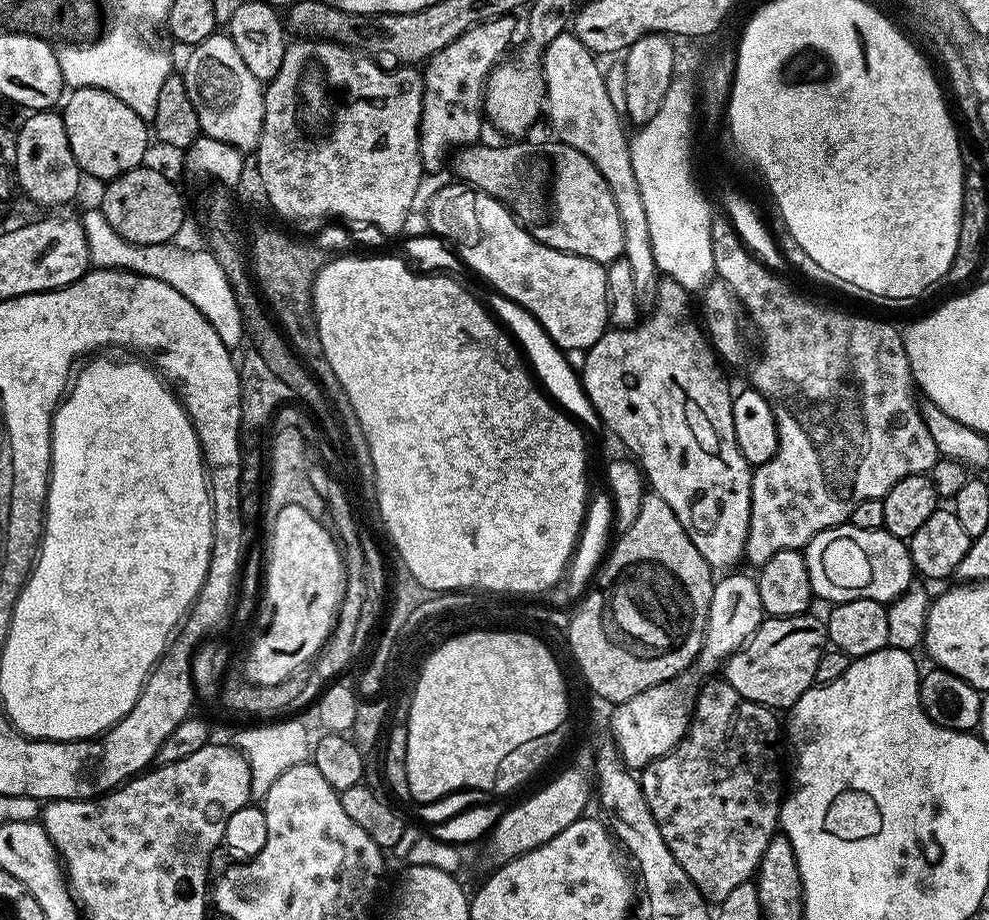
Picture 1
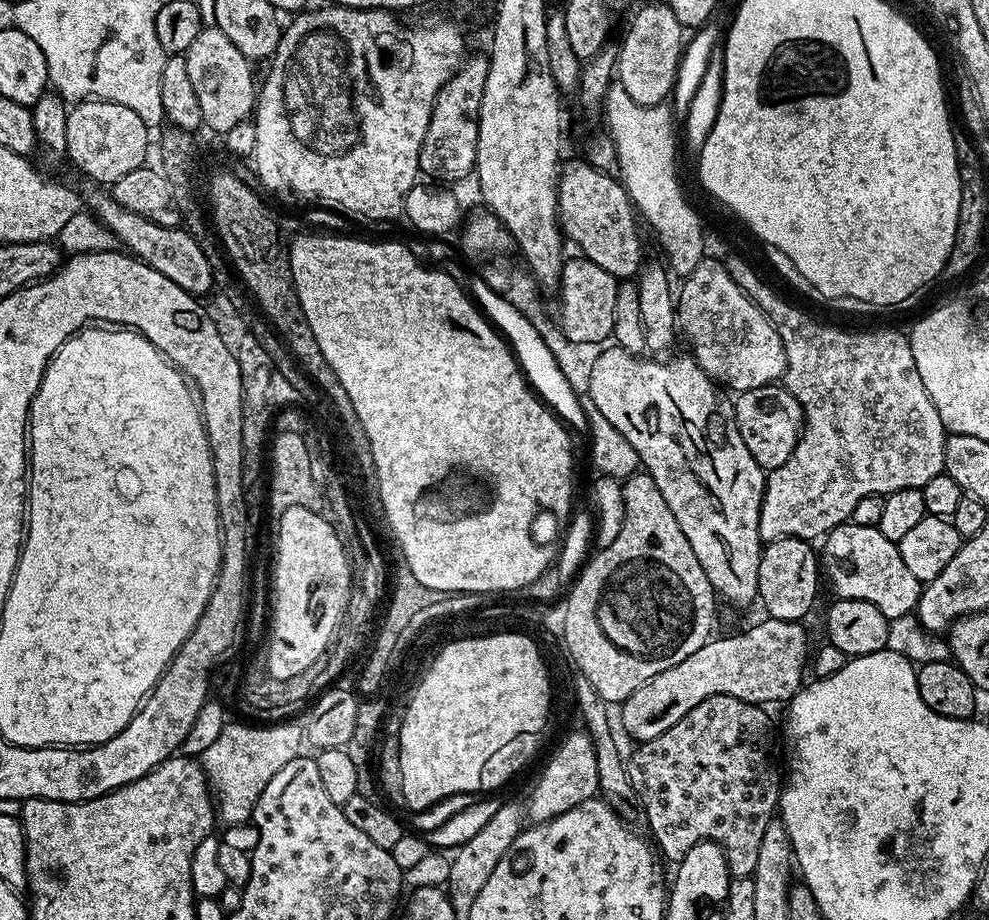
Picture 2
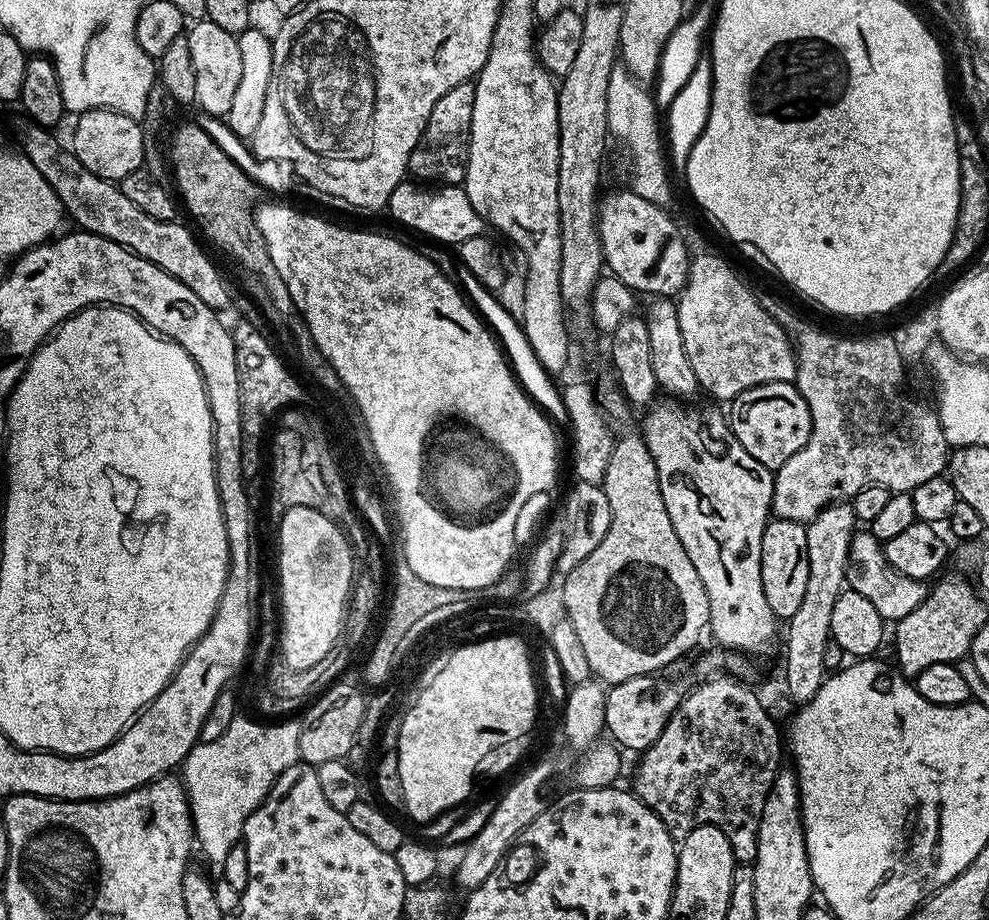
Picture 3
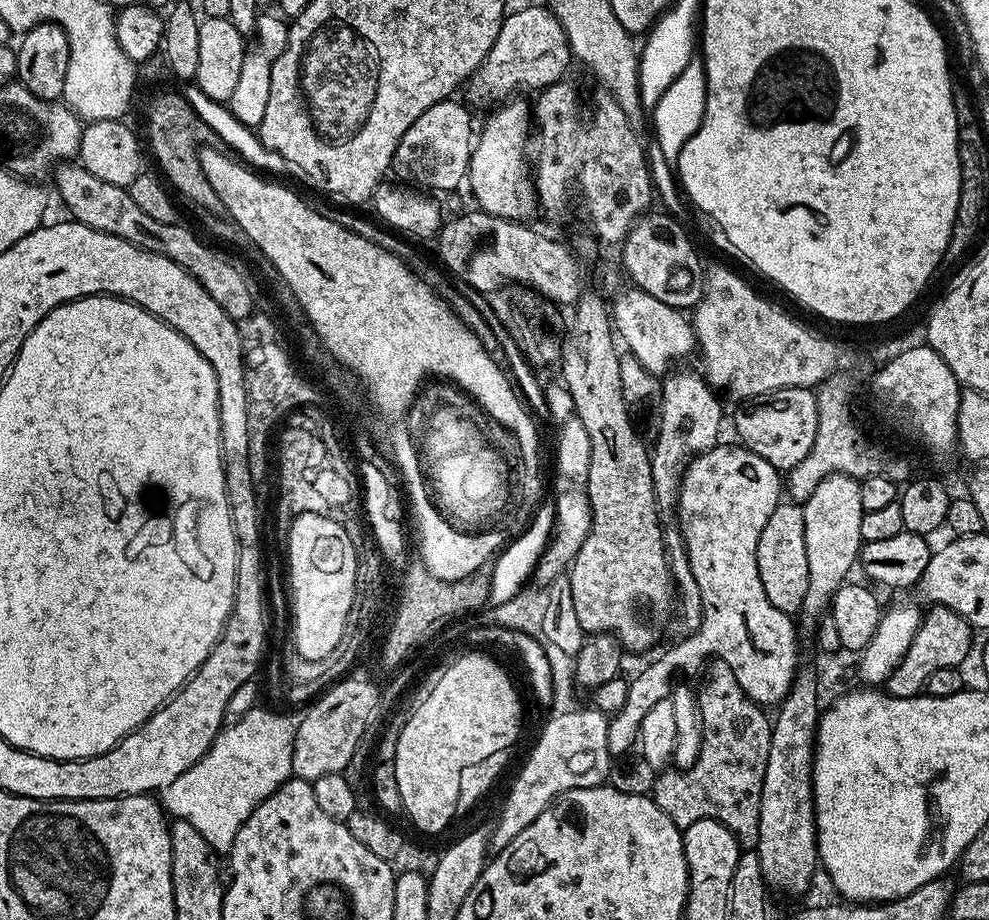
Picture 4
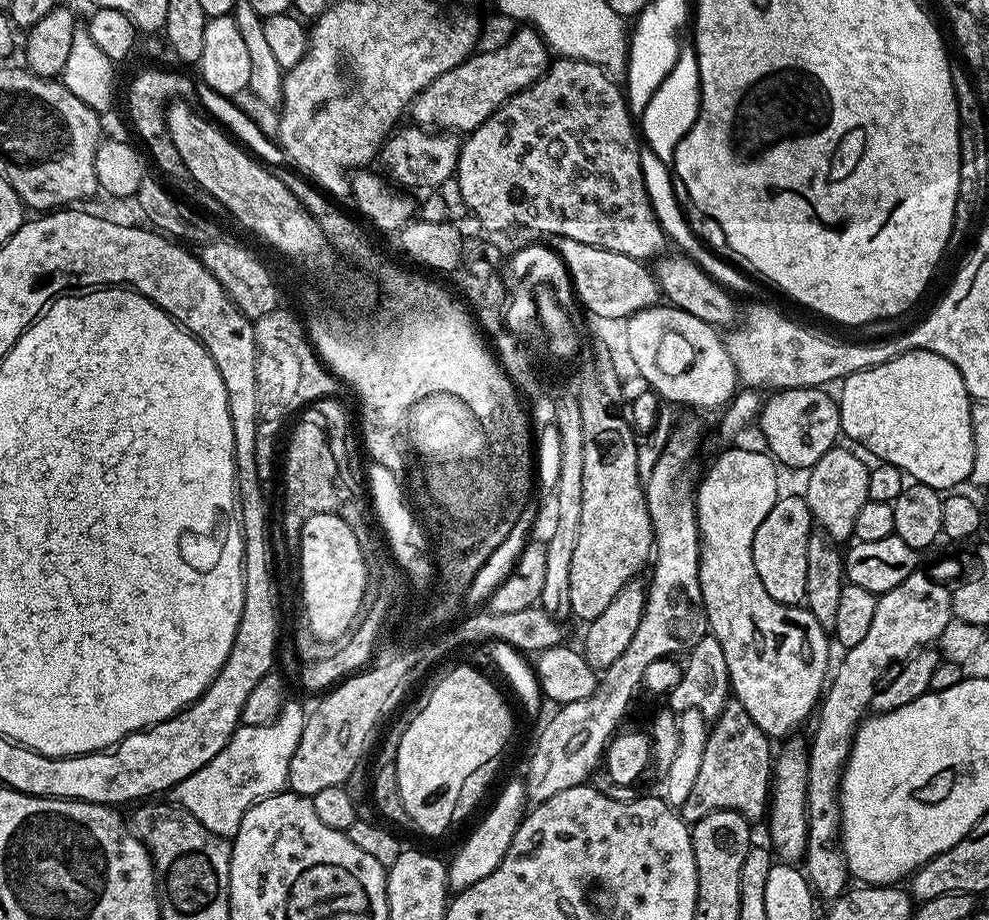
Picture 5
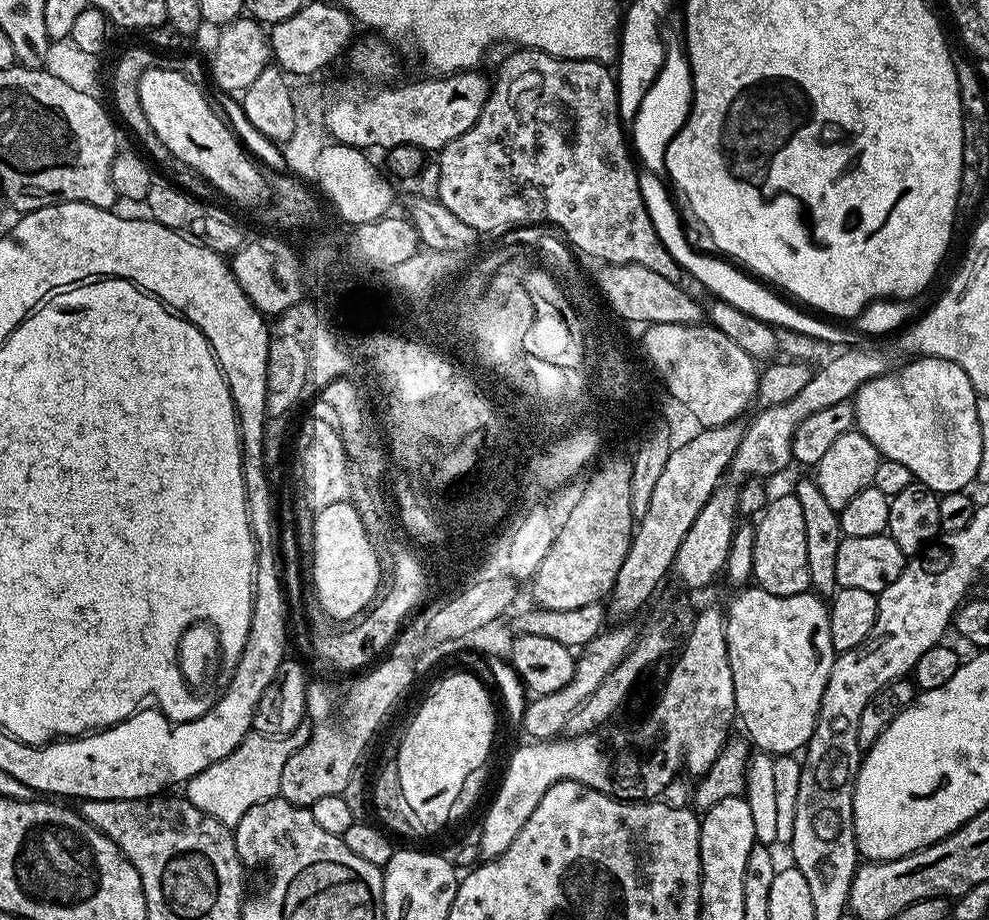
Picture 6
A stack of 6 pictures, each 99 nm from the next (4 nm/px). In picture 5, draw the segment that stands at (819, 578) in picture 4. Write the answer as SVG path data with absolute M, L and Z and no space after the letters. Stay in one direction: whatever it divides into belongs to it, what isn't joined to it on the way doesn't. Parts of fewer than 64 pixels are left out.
M837 446L831 448L807 473L808 489L802 492L812 511L813 521L825 532L833 542L853 539L854 518L858 518L858 510L868 501L870 490L869 465L864 464L860 456L851 452L851 447Z

